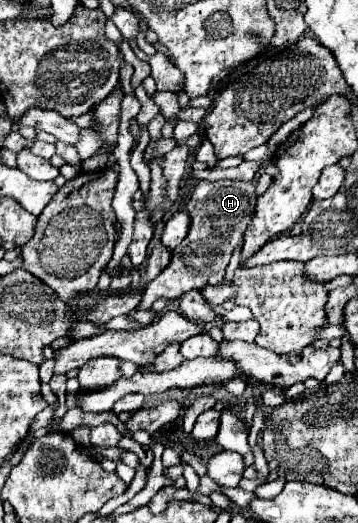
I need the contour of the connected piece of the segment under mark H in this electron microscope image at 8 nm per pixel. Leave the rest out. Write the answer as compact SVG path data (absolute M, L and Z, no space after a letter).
M204 179L198 181L186 205L186 213L190 215L188 235L172 251L170 265L154 281L150 281L138 309L148 311L158 297L176 299L190 289L202 289L212 273L224 271L228 267L234 249L242 241L246 227L254 217L254 205L258 199L256 185L258 185L258 179L252 179L252 181L220 179L212 183Z

